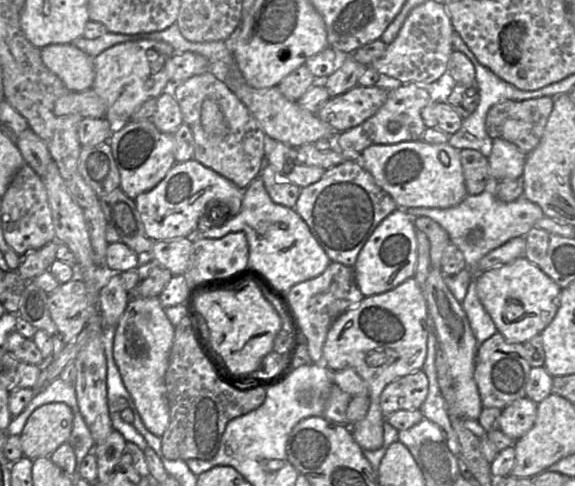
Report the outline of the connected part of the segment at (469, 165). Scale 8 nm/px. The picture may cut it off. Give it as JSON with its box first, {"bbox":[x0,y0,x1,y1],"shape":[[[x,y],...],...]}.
{"bbox":[460,150,490,195],"shape":[[[460,150],[460,160],[468,195],[478,195],[490,187],[488,158],[477,150]]]}

